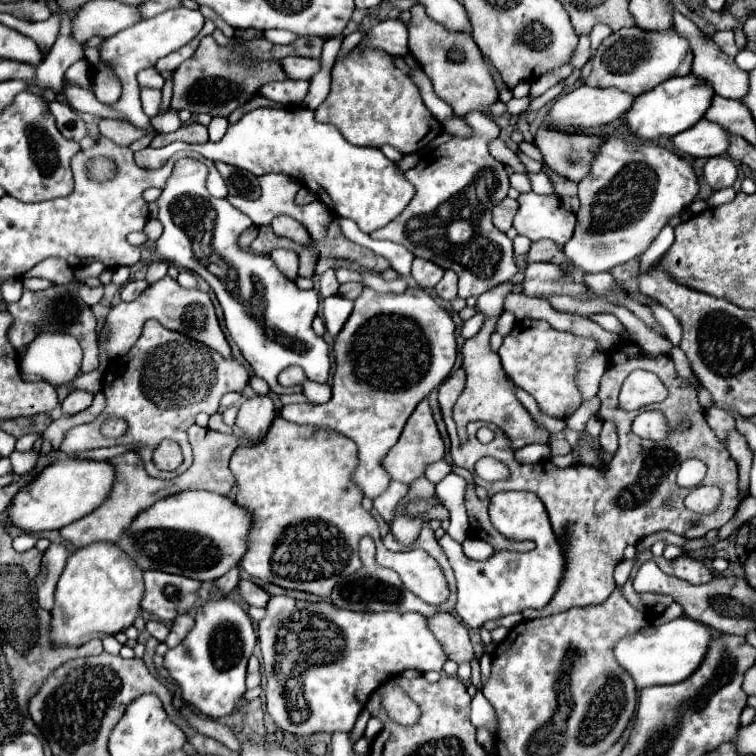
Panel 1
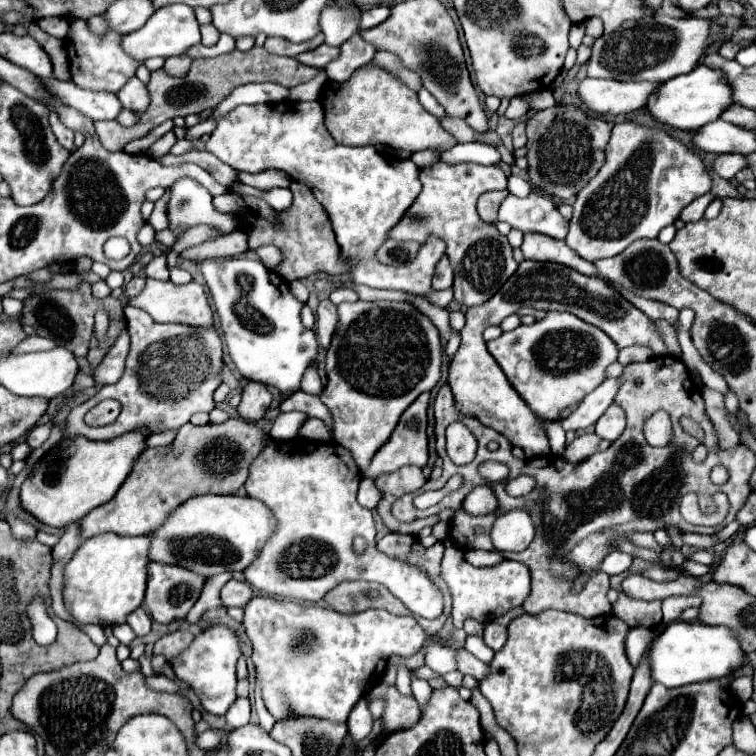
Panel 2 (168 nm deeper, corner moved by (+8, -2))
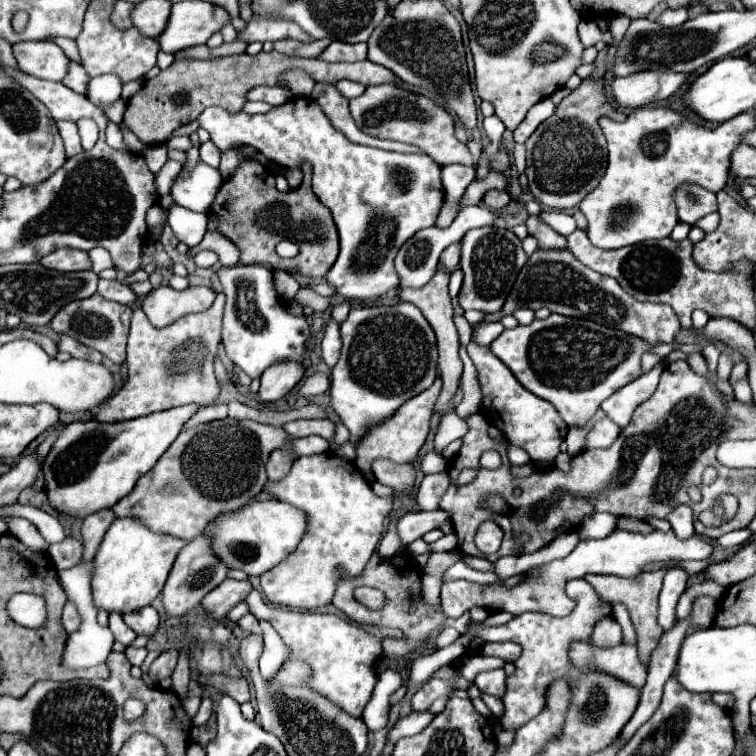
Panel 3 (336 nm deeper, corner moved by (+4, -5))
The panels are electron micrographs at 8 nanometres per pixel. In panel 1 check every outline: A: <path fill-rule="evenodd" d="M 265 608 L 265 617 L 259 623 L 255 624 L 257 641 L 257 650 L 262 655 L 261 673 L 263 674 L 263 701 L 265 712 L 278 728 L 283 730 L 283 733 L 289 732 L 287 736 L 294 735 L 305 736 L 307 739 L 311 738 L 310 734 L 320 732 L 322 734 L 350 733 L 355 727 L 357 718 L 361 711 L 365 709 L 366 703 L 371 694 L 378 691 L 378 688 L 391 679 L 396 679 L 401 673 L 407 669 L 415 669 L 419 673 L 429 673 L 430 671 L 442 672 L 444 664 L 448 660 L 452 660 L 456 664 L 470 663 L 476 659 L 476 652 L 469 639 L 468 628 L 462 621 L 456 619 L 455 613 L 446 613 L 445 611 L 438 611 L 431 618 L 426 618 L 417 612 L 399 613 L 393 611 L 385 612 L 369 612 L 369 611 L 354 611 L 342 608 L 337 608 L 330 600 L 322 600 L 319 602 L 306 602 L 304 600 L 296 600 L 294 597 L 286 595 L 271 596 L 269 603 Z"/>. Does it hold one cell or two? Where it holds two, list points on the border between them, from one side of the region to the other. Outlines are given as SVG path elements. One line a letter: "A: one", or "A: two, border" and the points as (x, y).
A: two, border (428, 618), (427, 627), (442, 645), (442, 649), (449, 659)

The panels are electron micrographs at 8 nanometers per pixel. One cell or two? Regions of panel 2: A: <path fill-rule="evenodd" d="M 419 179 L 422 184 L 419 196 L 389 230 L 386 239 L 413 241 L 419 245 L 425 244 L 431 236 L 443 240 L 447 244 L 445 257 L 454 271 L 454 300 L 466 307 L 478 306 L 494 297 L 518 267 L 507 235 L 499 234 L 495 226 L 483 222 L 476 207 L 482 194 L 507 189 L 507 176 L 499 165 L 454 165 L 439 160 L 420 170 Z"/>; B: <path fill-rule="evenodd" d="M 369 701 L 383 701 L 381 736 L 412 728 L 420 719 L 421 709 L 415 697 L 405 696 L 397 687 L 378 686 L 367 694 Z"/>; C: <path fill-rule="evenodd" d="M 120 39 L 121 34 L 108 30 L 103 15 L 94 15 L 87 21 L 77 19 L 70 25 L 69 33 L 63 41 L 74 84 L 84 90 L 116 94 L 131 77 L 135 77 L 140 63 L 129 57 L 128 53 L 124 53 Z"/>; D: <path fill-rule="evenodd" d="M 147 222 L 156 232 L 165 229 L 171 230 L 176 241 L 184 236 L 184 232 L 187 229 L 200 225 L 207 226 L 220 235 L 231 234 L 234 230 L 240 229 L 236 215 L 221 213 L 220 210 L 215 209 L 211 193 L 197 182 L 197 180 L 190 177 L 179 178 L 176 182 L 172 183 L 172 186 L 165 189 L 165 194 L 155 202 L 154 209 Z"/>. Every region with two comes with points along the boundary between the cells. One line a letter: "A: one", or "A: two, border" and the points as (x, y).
A: one
B: one
C: two, border (86, 21), (86, 26), (99, 36), (102, 36), (108, 30)
D: two, border (168, 187), (170, 194), (166, 202), (168, 228)

